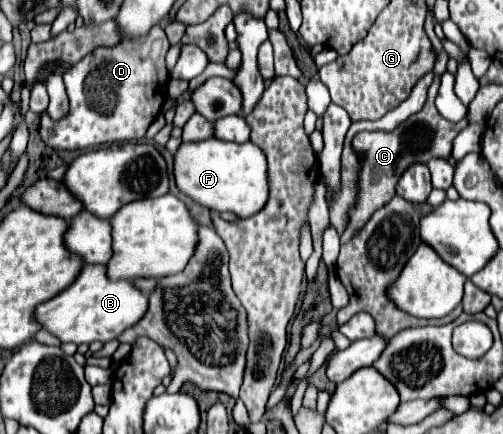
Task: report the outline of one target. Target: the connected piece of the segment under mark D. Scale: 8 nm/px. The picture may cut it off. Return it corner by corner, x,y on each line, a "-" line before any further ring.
158,26
158,40
126,40
116,46
96,46
64,74
64,86
70,96
70,114
58,122
42,116
42,140
58,150
142,140
148,126
162,112
168,96
170,72
164,60
168,48
170,42
162,26

